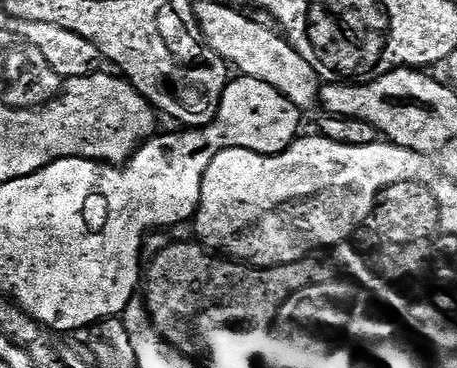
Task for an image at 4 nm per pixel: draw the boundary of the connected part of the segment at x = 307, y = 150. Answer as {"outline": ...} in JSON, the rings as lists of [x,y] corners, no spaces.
{"outline":[[[321,134],[314,136],[299,135],[293,144],[287,146],[282,153],[274,153],[265,156],[260,153],[253,153],[246,149],[228,149],[216,154],[204,174],[204,182],[200,190],[200,202],[197,210],[194,211],[192,227],[196,235],[197,243],[221,254],[223,257],[239,261],[243,264],[250,264],[253,268],[274,267],[277,264],[292,263],[298,259],[304,259],[310,253],[319,249],[331,249],[334,245],[344,243],[351,239],[354,231],[362,224],[367,223],[374,215],[377,206],[378,195],[386,187],[394,183],[404,183],[406,181],[421,181],[425,172],[430,172],[434,168],[434,160],[429,155],[418,153],[416,150],[404,149],[389,142],[379,142],[368,146],[348,146],[344,142],[332,142],[332,138]]]}

